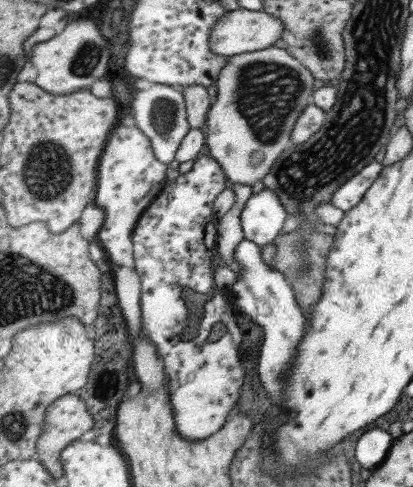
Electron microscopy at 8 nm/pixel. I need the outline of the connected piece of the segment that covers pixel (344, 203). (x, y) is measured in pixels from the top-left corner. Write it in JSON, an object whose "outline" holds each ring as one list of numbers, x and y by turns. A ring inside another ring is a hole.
{"outline":[[377,159,364,167,355,177,345,181,344,185,335,191,332,205,346,213,352,211,368,194,369,188,377,181,383,168,385,168,384,163]]}

